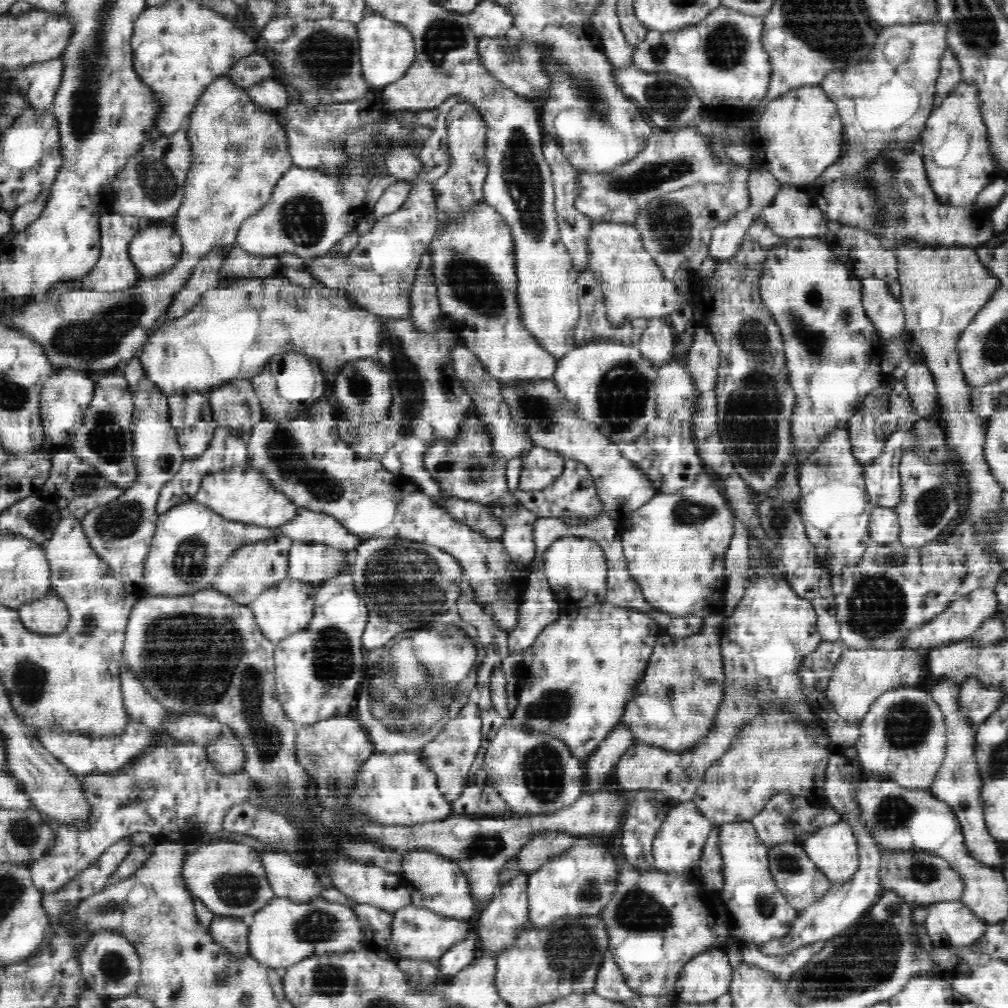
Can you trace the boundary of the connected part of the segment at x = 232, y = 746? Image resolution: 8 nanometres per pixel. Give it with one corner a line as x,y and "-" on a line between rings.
226,727
224,733
218,738
216,744
206,746
208,762
220,774
234,774
243,772
244,762
246,762
246,749
242,745
242,739
238,739
229,728

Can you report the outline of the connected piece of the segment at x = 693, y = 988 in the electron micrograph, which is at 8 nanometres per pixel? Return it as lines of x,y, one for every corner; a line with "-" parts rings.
710,950
686,962
675,986
675,1001
702,1004
729,994
734,969
724,950

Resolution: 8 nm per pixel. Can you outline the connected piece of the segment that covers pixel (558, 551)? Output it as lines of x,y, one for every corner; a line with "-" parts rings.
579,536
558,538
545,550
543,563
546,580
559,601
570,601
580,608
588,608
606,598
607,562
603,548
594,540

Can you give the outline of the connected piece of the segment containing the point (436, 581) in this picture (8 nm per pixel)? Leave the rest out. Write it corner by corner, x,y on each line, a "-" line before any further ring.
378,536
362,541
353,551
354,586
370,612
368,624
361,636
365,652
386,645
392,636
409,631
410,628
424,628
438,614
446,614
457,603
462,594
462,565
442,548
424,542
397,537

